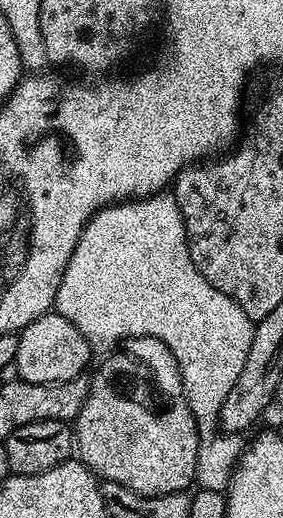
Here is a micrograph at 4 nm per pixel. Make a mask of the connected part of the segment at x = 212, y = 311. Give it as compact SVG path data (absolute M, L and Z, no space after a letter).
M158 193L149 196L147 199L114 203L112 207L101 208L83 229L81 240L75 245L75 253L71 253L71 261L67 261L63 281L59 281L55 311L56 314L67 317L67 321L71 321L71 325L75 325L75 329L79 329L79 333L83 333L83 337L87 337L89 346L94 352L101 351L104 347L113 347L109 349L120 348L117 346L124 339L133 338L158 339L173 354L173 359L177 362L177 371L181 374L181 387L185 390L183 402L189 406L197 422L196 486L203 491L224 492L233 476L233 468L236 467L237 460L241 457L243 443L240 443L242 440L238 436L226 435L219 430L221 410L223 409L223 401L227 401L227 393L231 393L231 388L235 386L235 381L239 381L239 373L243 373L243 361L247 361L247 352L251 349L251 337L253 336L255 323L254 320L247 317L247 313L243 313L243 309L238 303L231 301L231 297L227 297L227 293L219 293L219 289L215 289L215 285L211 285L211 281L207 281L207 277L203 277L203 273L199 273L199 269L195 269L195 261L191 261L191 253L187 245L183 217L179 213L177 200L173 198L172 194Z

